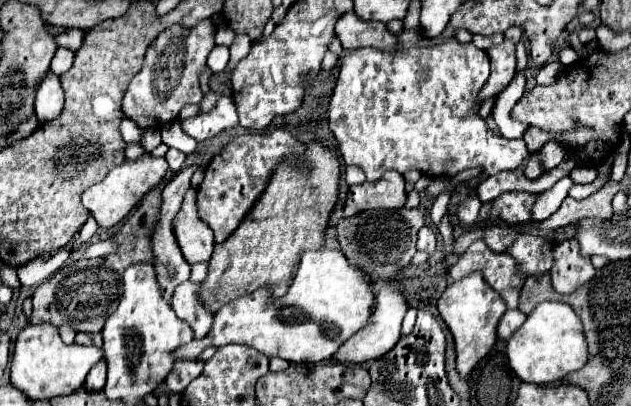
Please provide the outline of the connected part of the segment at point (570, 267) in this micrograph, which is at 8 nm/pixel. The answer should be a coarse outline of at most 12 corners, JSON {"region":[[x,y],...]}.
{"region":[[574,239],[554,247],[554,289],[574,293],[596,273]]}

